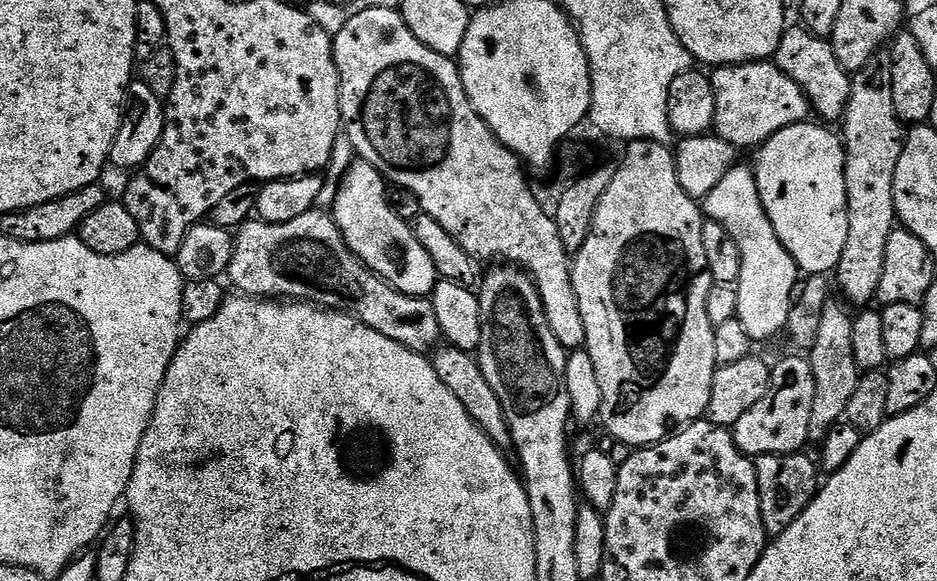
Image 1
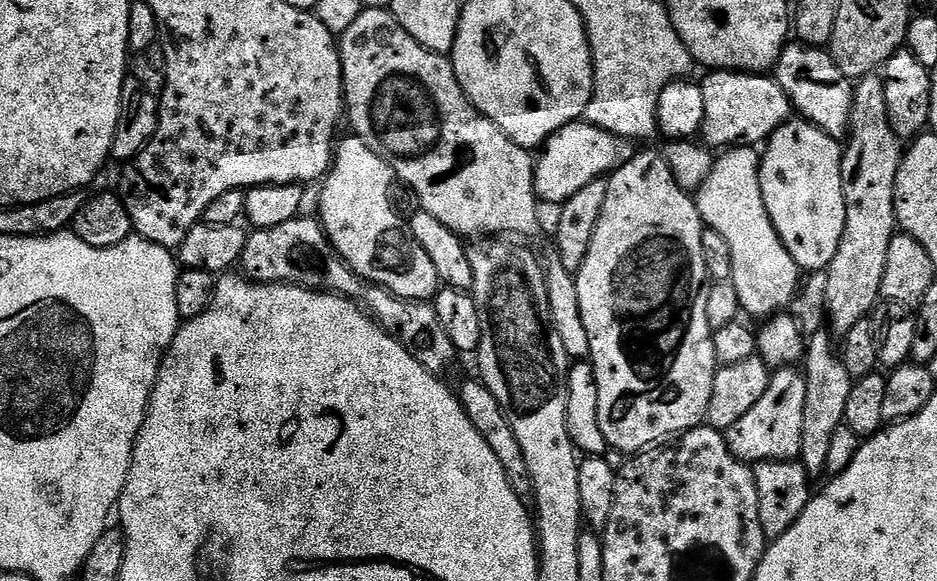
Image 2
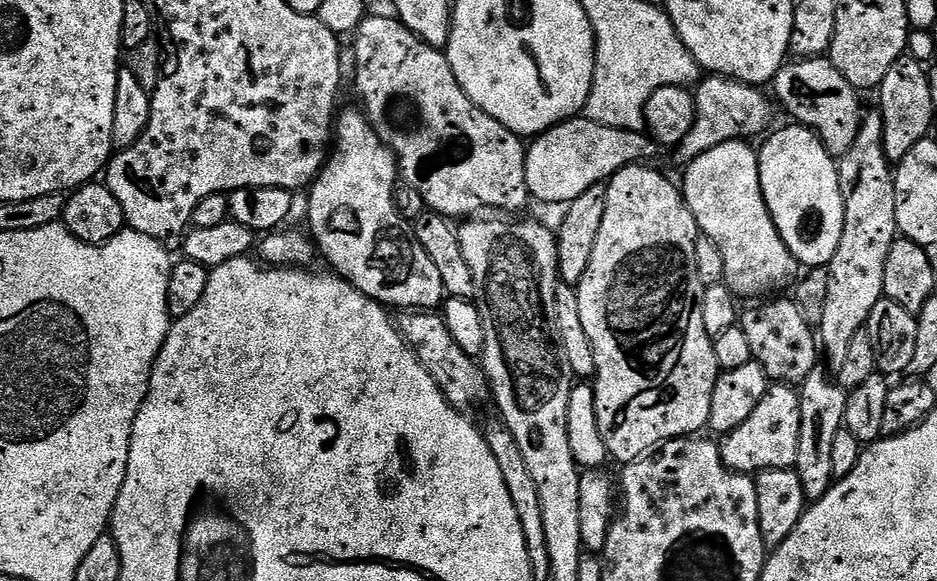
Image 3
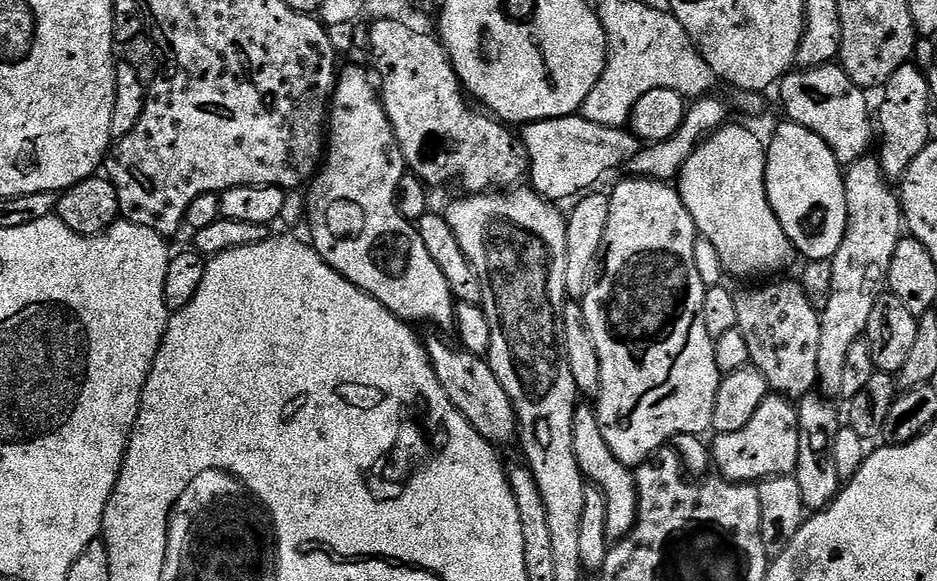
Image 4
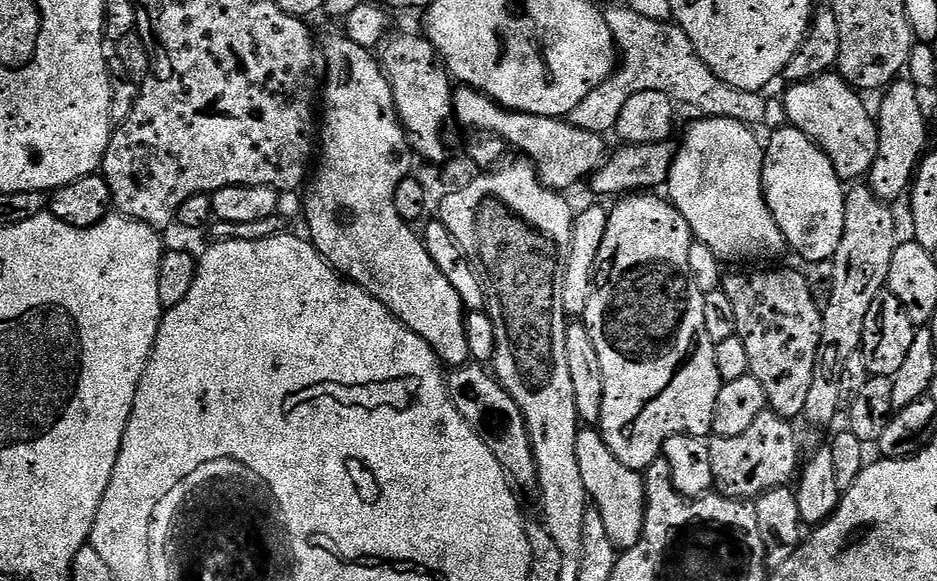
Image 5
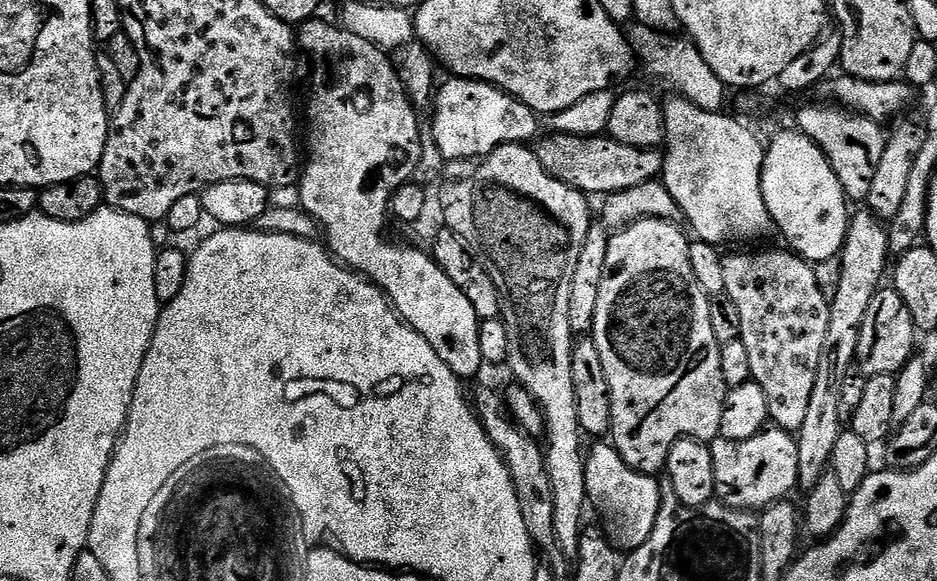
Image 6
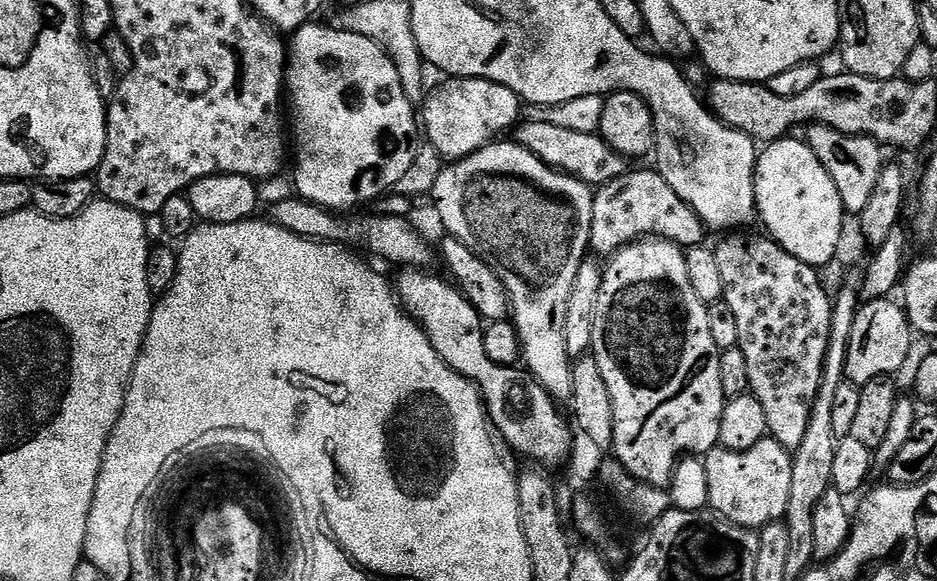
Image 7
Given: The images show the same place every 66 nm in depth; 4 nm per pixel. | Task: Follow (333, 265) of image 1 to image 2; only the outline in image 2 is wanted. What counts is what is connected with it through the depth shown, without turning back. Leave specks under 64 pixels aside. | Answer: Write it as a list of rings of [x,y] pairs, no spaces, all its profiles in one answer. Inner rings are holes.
[[[297,218],[282,222],[282,226],[255,229],[242,250],[239,267],[247,279],[255,280],[257,284],[296,284],[300,288],[311,288],[313,292],[331,292],[356,301],[385,334],[394,336],[414,359],[431,372],[443,373],[443,368],[450,367],[458,359],[454,342],[450,342],[442,322],[438,322],[435,303],[404,300],[363,280],[334,250],[319,219]]]

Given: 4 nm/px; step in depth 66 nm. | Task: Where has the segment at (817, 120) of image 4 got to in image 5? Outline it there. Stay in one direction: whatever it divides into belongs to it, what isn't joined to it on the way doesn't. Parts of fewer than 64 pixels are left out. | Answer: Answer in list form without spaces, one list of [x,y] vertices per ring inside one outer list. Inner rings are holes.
[[[825,74],[813,80],[804,80],[801,84],[792,84],[789,89],[784,96],[784,112],[788,115],[787,123],[797,128],[802,134],[806,134],[826,153],[841,181],[856,182],[867,177],[874,166],[874,158],[878,158],[878,130],[873,113],[872,116],[868,113],[868,108],[860,97],[863,95],[851,84],[845,82],[844,77],[839,74]]]

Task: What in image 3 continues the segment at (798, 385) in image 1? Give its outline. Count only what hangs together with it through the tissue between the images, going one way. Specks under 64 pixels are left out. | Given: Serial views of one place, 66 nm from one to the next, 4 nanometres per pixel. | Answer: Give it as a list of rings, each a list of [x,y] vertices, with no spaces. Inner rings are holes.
[[[773,383],[766,398],[738,430],[723,433],[719,441],[722,462],[731,472],[759,474],[766,470],[795,468],[798,458],[798,429],[802,426],[799,391],[791,384]]]

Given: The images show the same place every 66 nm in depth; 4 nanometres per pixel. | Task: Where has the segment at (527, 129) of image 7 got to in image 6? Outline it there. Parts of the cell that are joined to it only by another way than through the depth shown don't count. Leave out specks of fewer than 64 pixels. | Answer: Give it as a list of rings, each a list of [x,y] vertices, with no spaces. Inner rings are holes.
[[[557,132],[548,134],[545,140],[544,138],[545,136],[534,148],[544,169],[554,178],[592,198],[607,198],[615,192],[630,190],[633,186],[642,186],[651,180],[660,180],[666,168],[666,156],[663,151],[626,146],[607,134]]]

